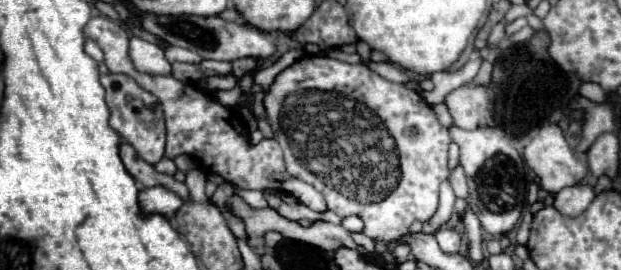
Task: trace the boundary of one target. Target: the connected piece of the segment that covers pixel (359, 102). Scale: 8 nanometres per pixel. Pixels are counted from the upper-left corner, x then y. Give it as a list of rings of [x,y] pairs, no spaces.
[[[303,56],[301,60],[297,60],[295,64],[291,64],[289,68],[285,68],[275,82],[269,86],[269,94],[265,96],[265,106],[267,106],[267,122],[271,124],[273,132],[275,132],[275,140],[279,142],[281,150],[283,150],[283,158],[285,158],[285,166],[287,172],[307,184],[311,184],[313,188],[317,188],[323,198],[327,200],[327,208],[333,210],[339,218],[357,214],[363,218],[365,222],[365,234],[379,242],[379,244],[393,244],[399,242],[399,236],[405,236],[409,232],[411,222],[419,220],[425,222],[429,220],[435,210],[437,210],[437,192],[439,192],[439,184],[443,180],[449,178],[449,166],[447,166],[447,148],[451,142],[451,136],[447,132],[447,128],[443,128],[437,118],[433,108],[413,90],[405,88],[403,84],[395,84],[389,82],[385,78],[381,78],[379,74],[375,74],[373,70],[369,70],[365,64],[353,66],[353,64],[345,64],[341,60],[335,58],[327,58],[327,56]]]

